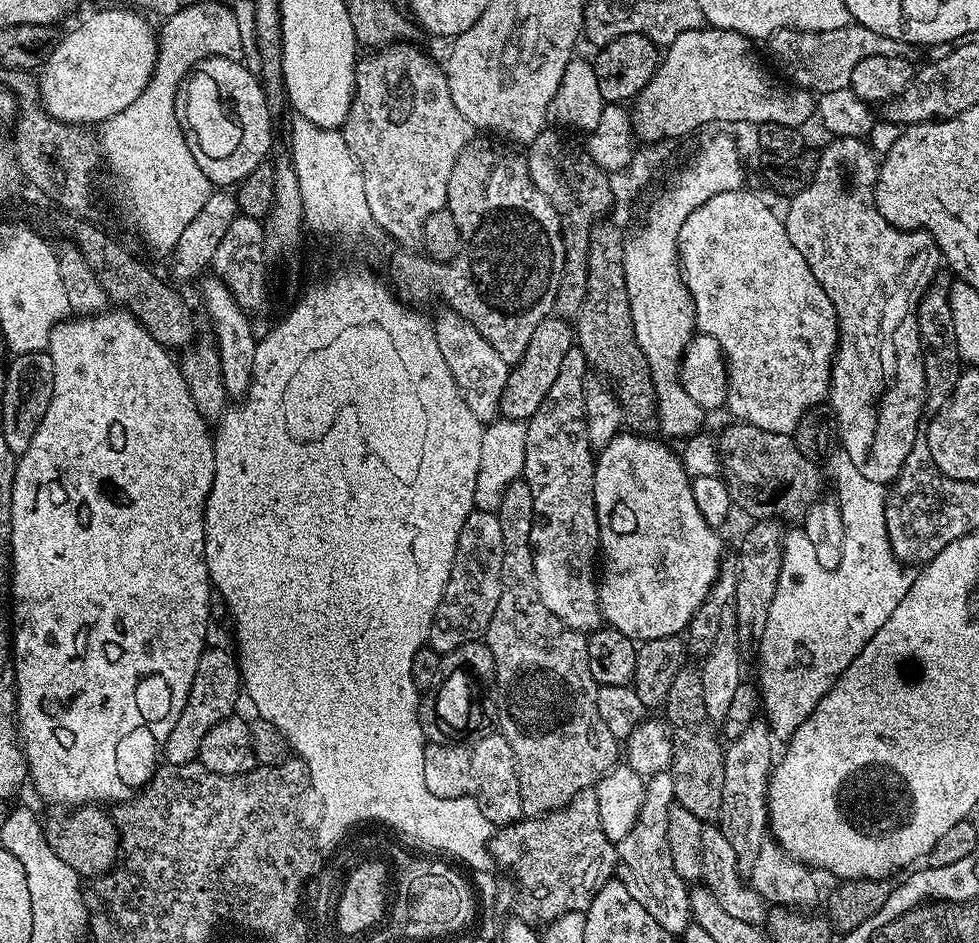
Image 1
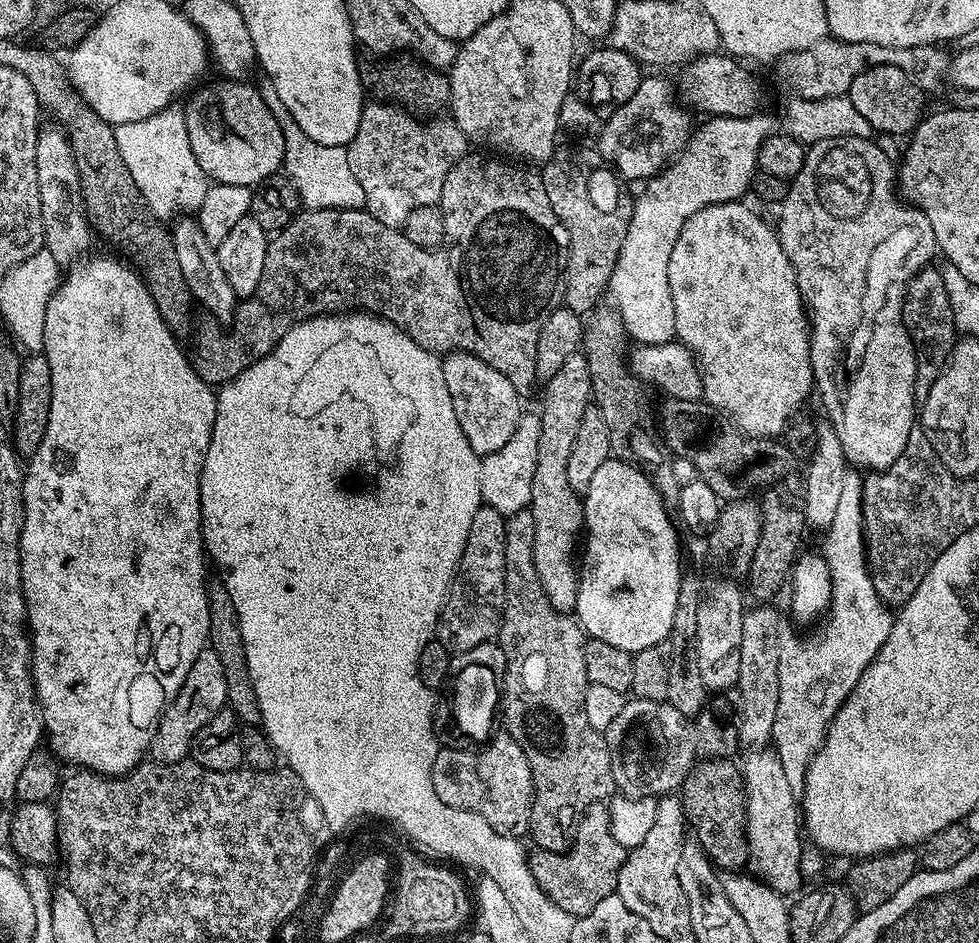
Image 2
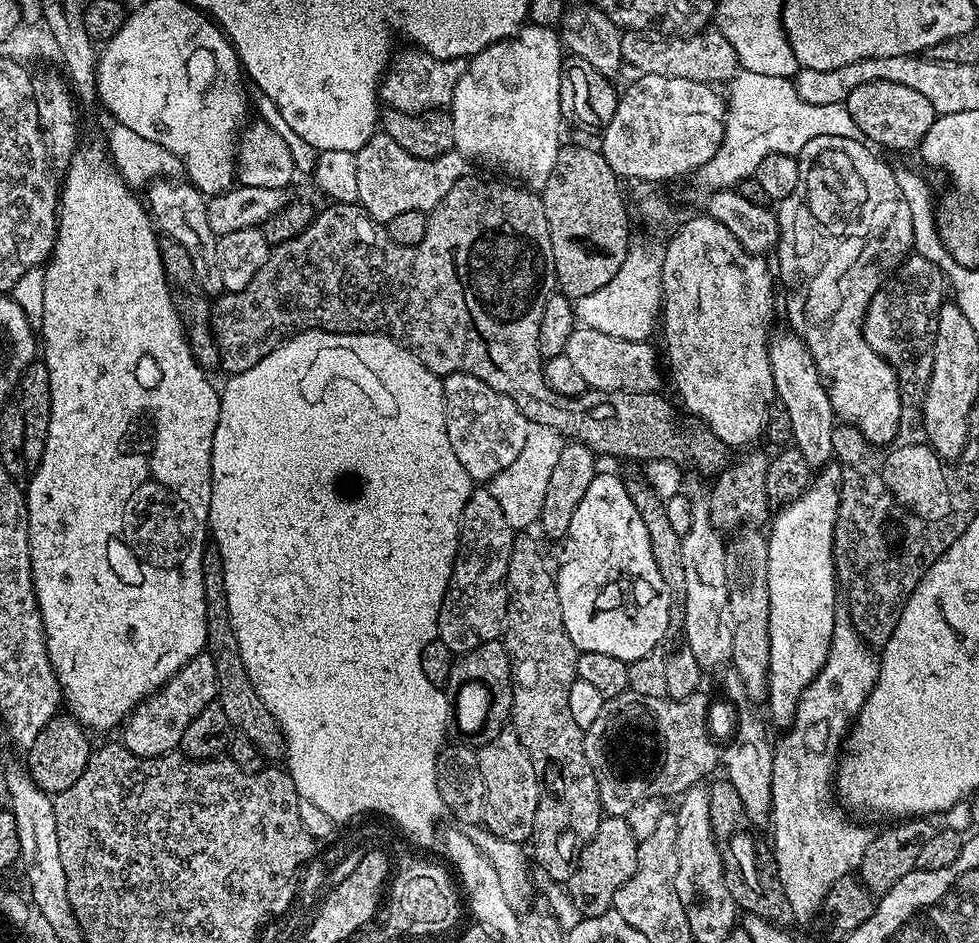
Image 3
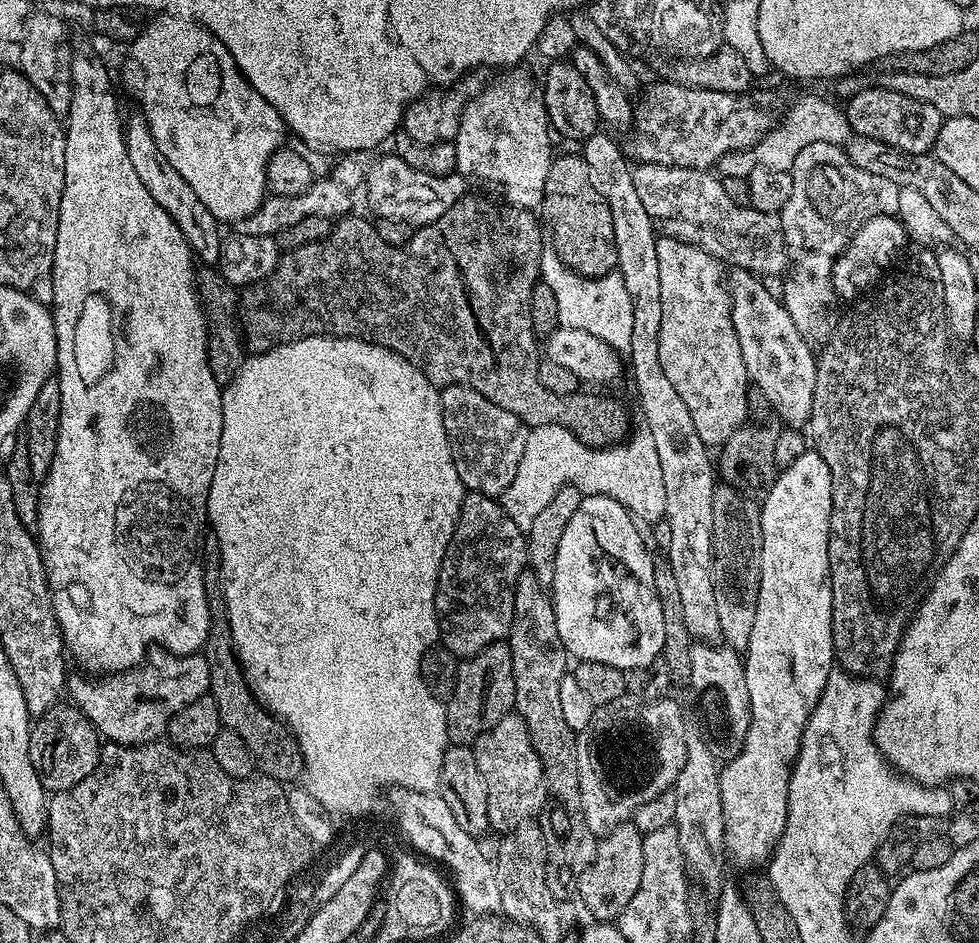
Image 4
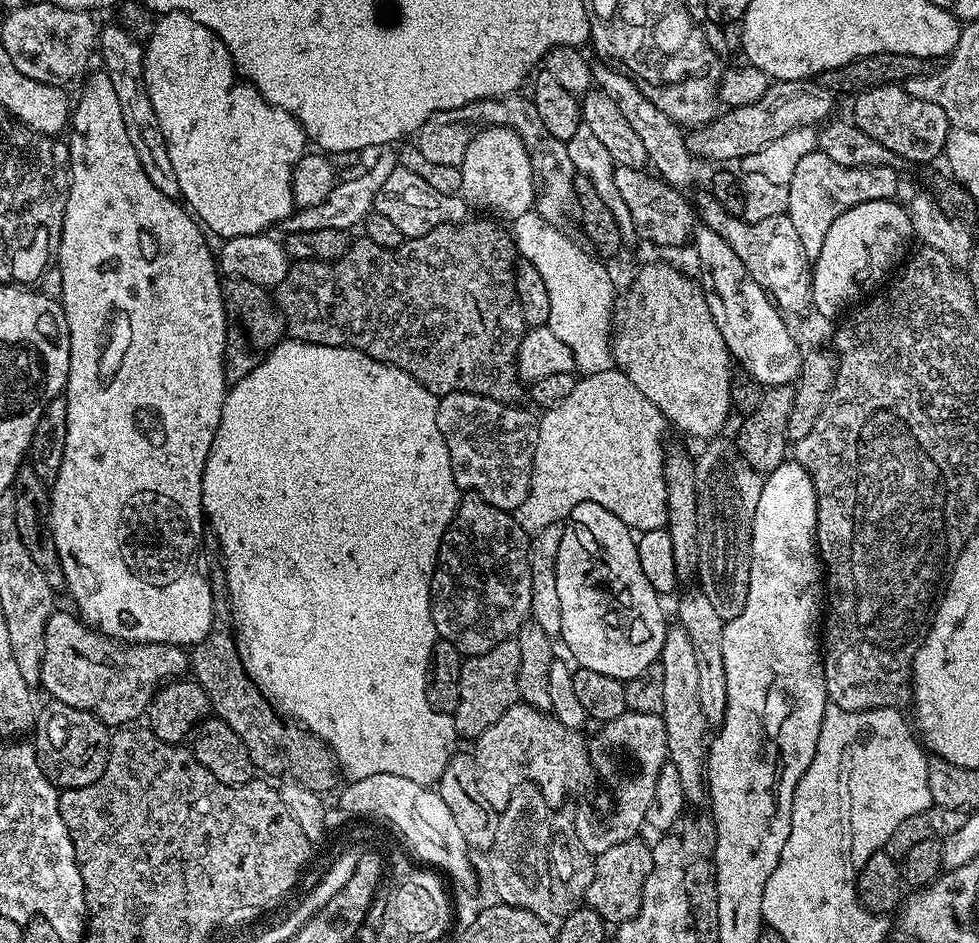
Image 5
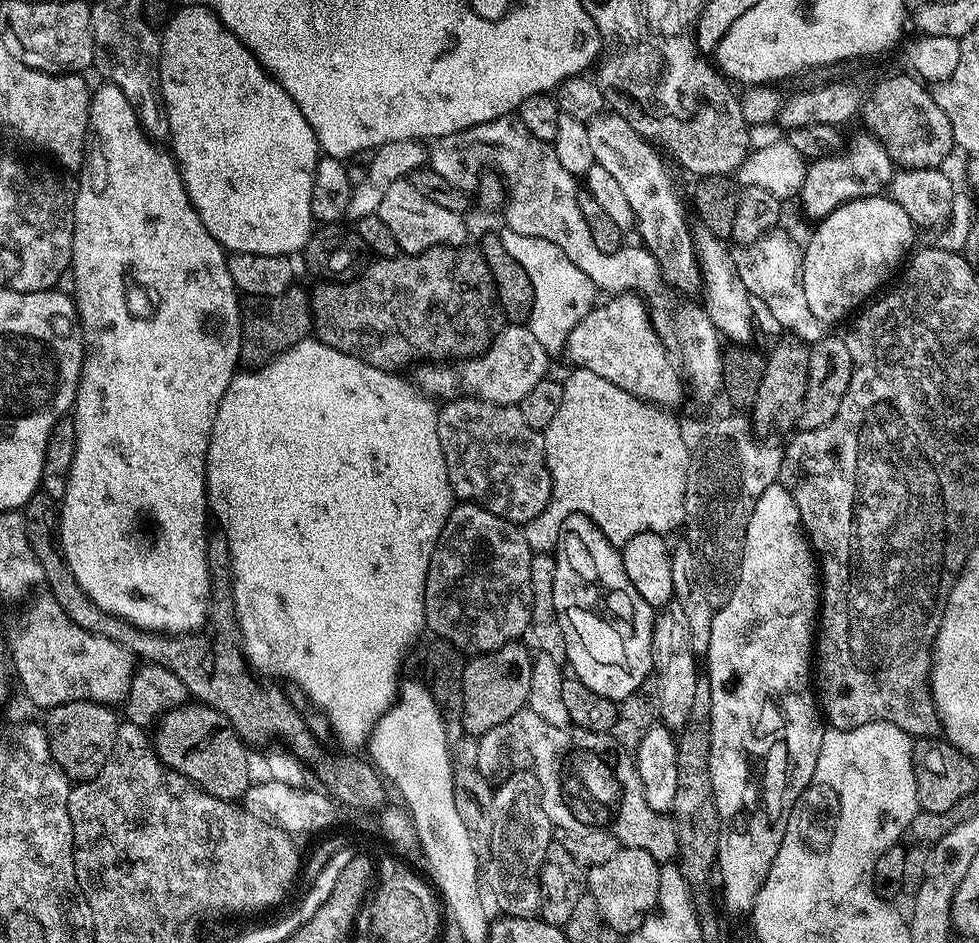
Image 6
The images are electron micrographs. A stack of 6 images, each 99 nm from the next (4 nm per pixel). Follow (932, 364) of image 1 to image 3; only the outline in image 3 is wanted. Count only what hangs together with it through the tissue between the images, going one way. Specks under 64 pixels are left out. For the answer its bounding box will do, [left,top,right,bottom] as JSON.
[864,254,946,365]

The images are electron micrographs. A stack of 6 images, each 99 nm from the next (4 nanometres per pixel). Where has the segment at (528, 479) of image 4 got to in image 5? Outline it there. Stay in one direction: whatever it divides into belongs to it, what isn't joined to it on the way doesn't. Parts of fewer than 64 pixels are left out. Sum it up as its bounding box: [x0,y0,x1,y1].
[514,366,668,534]

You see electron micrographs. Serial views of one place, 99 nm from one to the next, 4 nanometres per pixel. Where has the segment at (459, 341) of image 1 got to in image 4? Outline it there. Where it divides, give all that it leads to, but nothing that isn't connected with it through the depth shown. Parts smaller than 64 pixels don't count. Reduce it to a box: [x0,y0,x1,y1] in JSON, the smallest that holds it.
[439,384,528,498]

